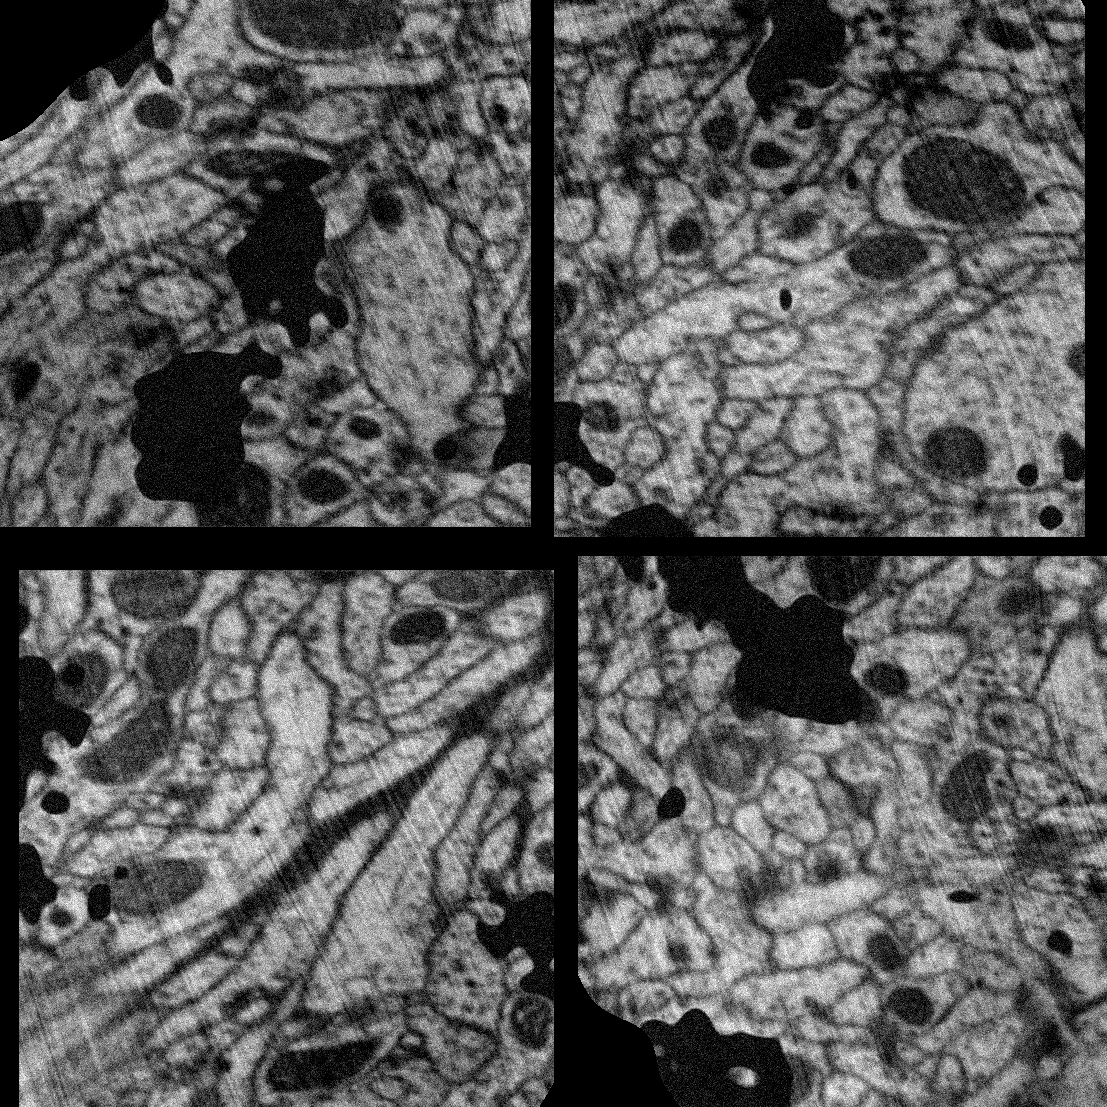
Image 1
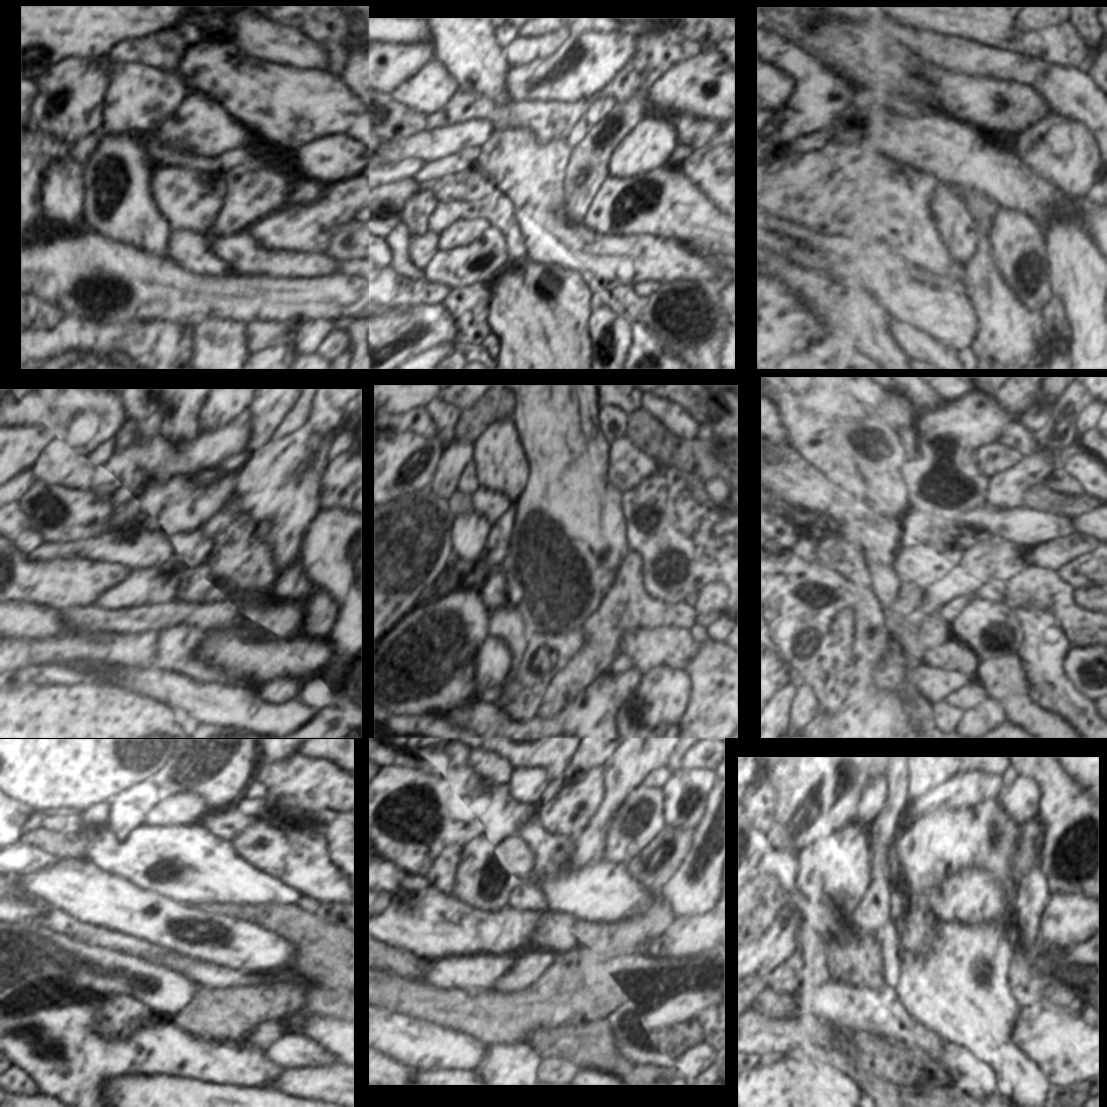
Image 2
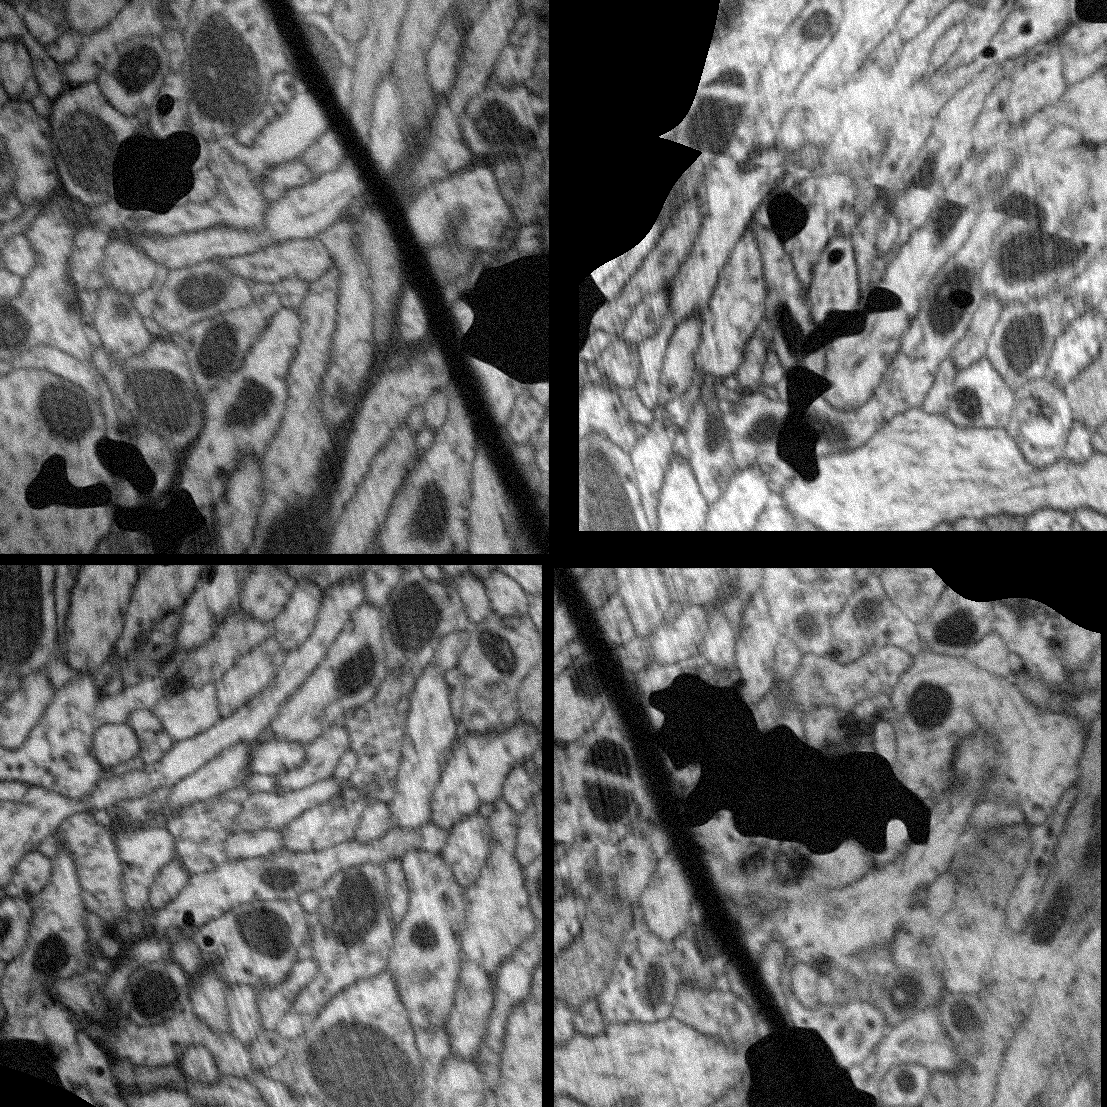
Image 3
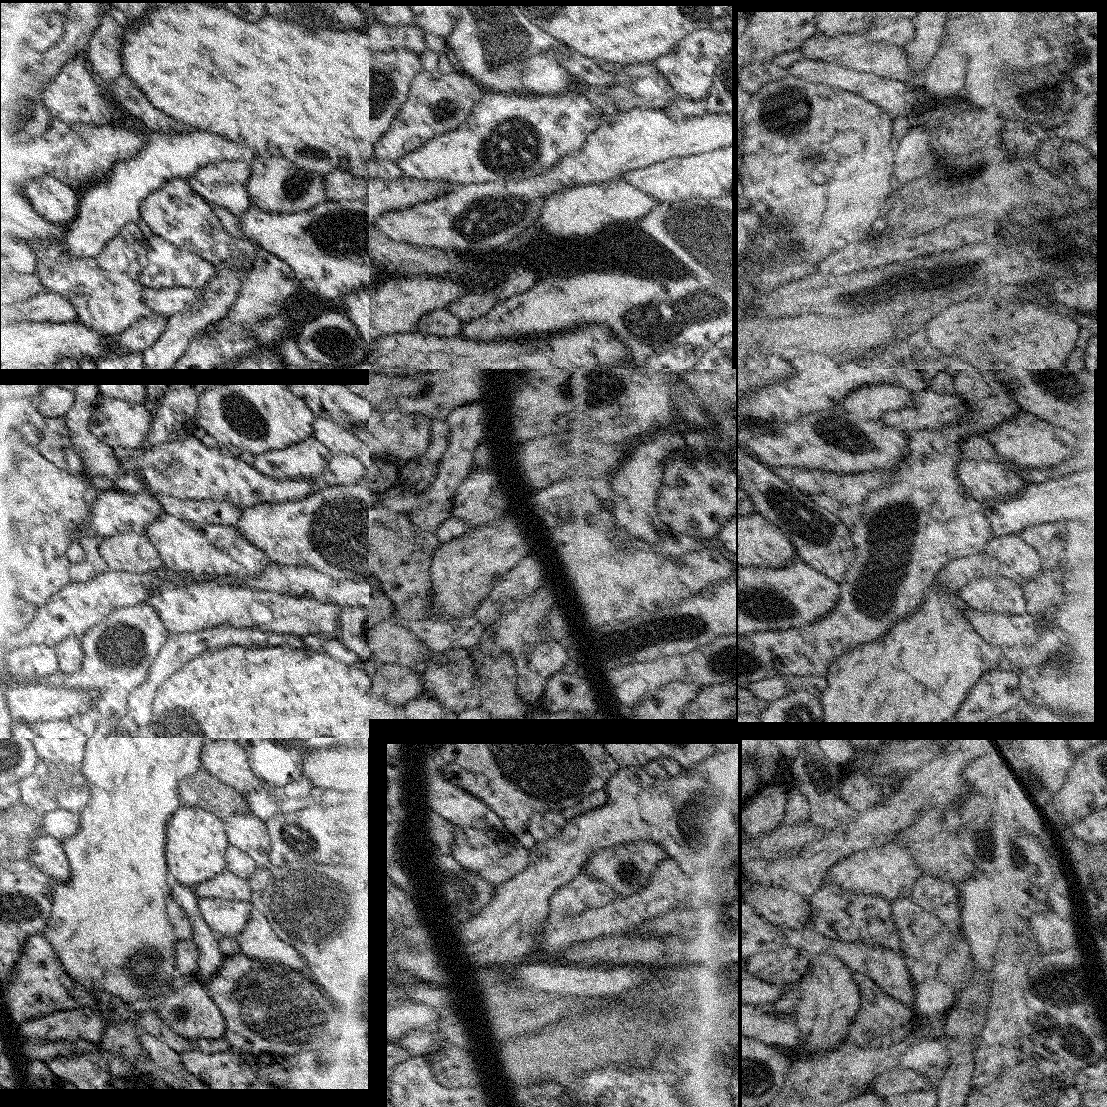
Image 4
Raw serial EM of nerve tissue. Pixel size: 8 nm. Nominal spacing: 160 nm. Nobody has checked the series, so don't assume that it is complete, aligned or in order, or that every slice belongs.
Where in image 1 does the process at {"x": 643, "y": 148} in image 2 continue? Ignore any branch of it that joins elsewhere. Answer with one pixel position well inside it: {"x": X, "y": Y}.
{"x": 181, "y": 296}

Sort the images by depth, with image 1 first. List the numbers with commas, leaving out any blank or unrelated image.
1, 3, 4, 2

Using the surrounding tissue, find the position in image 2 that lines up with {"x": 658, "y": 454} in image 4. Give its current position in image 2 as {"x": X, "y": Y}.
{"x": 784, "y": 41}

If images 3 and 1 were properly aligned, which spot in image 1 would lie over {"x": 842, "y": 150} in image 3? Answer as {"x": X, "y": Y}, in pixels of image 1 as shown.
{"x": 88, "y": 342}

